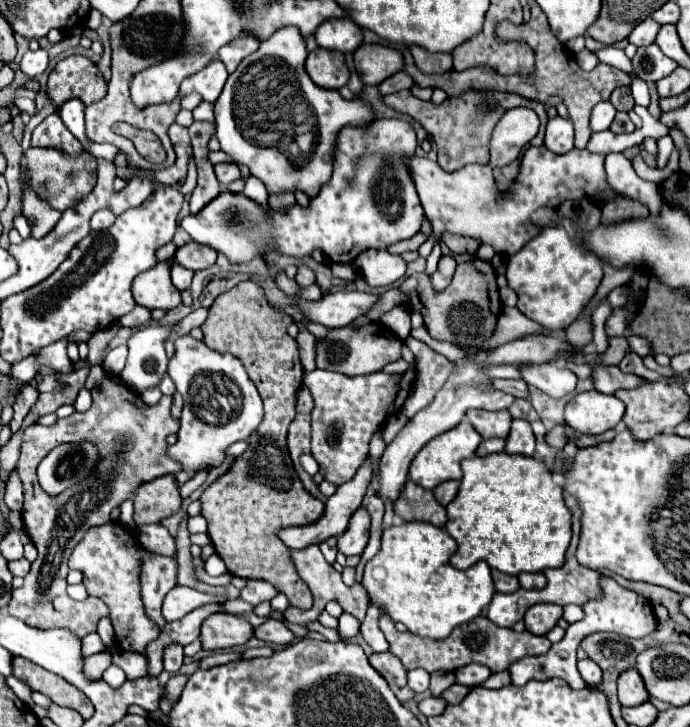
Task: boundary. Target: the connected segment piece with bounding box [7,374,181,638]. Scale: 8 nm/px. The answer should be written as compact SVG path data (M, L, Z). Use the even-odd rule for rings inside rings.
M105 376L103 384L97 386L95 390L91 390L93 394L93 406L83 412L83 414L71 414L69 418L57 420L55 426L41 426L41 424L33 424L25 430L23 434L23 446L21 446L21 458L17 462L17 472L21 476L23 482L23 492L25 492L25 504L23 504L23 524L25 524L25 532L31 538L31 542L37 546L39 556L37 560L31 564L29 574L25 576L25 584L19 590L13 590L13 598L7 606L7 612L19 620L23 620L27 626L31 628L39 628L39 630L51 630L51 628L65 628L71 630L71 634L75 634L77 638L83 638L91 632L95 632L99 618L109 616L107 606L99 600L99 598L87 598L87 600L73 600L67 594L67 560L71 550L77 546L77 542L83 538L85 530L89 526L99 526L99 524L107 524L109 522L109 514L115 506L119 506L123 500L127 500L139 484L149 482L153 478L159 478L163 474L177 474L181 470L181 464L165 458L165 448L167 442L165 438L173 432L177 432L177 420L171 416L171 404L173 404L173 396L163 396L159 400L159 404L155 406L147 406L141 396L129 388L125 388L119 378L115 376ZM79 440L89 440L93 442L99 452L101 452L101 462L97 466L95 472L99 474L91 474L83 484L77 484L73 488L67 488L63 494L59 496L51 496L47 494L39 482L37 482L37 464L49 454L49 450L53 450L57 444L63 442L79 442Z

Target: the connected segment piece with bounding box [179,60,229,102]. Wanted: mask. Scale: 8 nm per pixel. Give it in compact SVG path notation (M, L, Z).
M213 60L211 64L207 64L203 70L193 74L191 78L185 78L179 88L179 94L187 96L191 92L197 92L197 94L201 94L201 98L205 102L215 102L223 90L227 76L229 74L227 74L223 62Z

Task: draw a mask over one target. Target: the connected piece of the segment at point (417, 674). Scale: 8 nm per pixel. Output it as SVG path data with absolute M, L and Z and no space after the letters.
M419 668L411 670L409 672L409 688L413 692L427 692L429 690L429 674L427 674L427 670L419 670Z

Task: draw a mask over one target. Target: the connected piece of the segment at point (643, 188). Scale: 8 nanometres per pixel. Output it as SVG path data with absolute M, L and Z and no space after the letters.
M609 154L605 160L605 170L607 170L607 182L615 192L619 192L621 196L639 200L649 208L651 216L661 214L663 200L659 198L657 184L641 180L635 174L631 162L623 154Z

